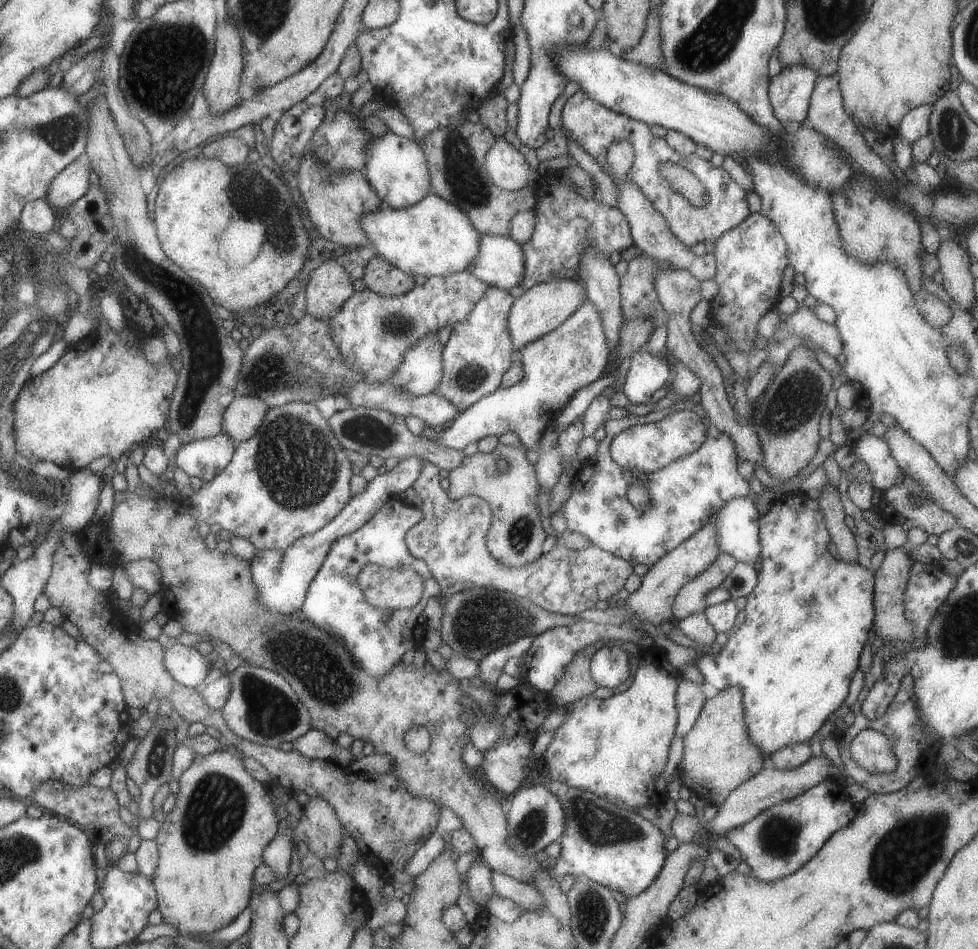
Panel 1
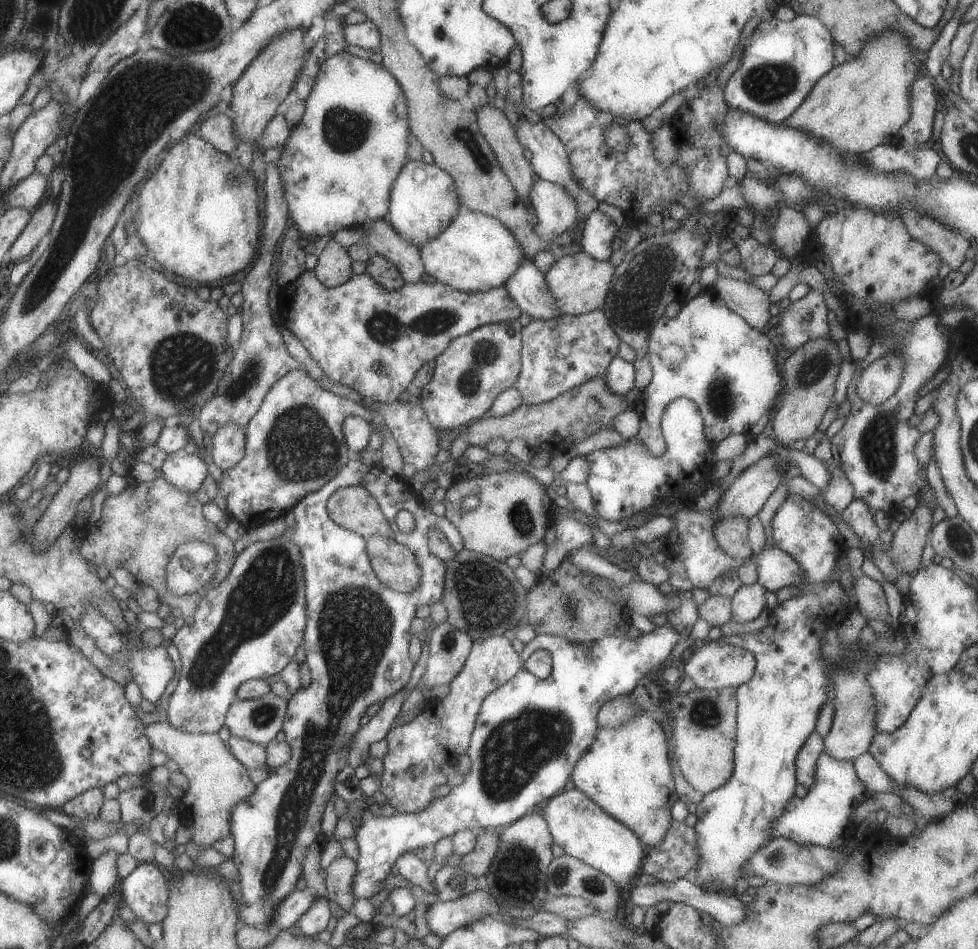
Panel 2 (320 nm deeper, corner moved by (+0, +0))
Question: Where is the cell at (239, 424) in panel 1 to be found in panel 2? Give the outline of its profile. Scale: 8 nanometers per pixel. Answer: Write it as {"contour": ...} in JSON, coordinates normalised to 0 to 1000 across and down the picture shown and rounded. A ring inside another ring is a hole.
{"contour":[[[228,448],[216,462],[218,472],[211,483],[212,486],[219,487],[227,497],[238,493],[248,483],[249,454],[242,448]]]}

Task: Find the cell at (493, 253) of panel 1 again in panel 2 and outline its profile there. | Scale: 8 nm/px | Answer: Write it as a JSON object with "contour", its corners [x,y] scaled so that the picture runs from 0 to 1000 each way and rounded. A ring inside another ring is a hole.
{"contour":[[[537,271],[531,282],[517,295],[514,303],[545,337],[561,338],[573,331],[566,312],[557,297],[556,289],[547,281],[542,272]]]}

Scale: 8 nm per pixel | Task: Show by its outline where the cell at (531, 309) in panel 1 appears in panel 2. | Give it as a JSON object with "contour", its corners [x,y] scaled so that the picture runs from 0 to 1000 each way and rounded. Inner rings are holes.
{"contour":[[[594,263],[577,271],[567,271],[566,278],[556,292],[573,331],[595,332],[608,326],[615,326],[619,320],[627,288],[628,280],[624,277],[624,273],[609,275]]]}

